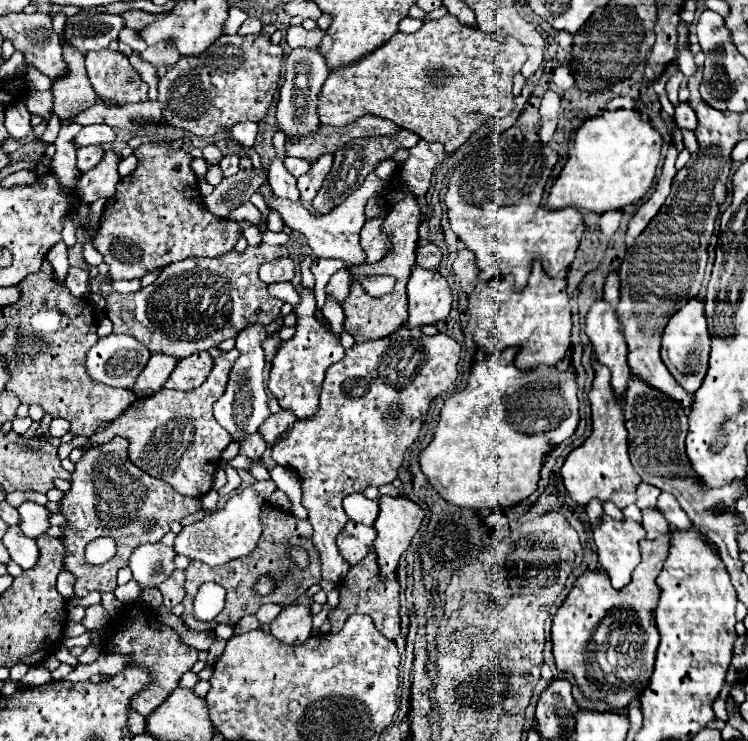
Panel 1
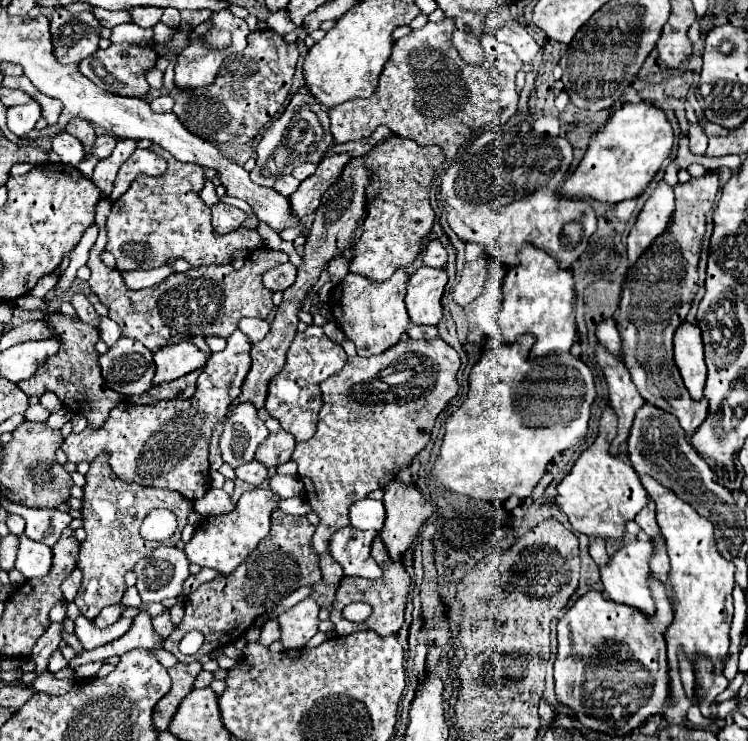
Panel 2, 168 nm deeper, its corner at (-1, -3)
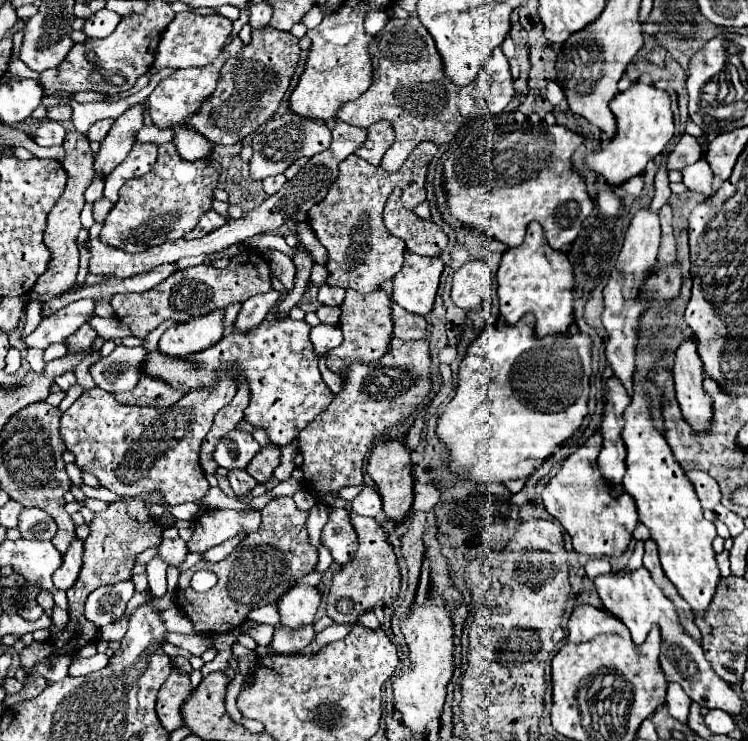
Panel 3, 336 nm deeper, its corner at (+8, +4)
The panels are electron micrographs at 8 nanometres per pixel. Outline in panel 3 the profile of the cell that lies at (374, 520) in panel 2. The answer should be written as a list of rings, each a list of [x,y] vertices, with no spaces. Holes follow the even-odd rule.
[[[365,486],[363,492],[351,502],[351,512],[359,516],[369,516],[369,518],[375,518],[377,514],[381,514],[381,498],[377,490]]]

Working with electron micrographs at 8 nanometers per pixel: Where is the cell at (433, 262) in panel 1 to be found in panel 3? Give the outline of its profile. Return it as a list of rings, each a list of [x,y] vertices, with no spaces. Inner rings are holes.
[[[393,192],[385,206],[385,226],[390,234],[401,238],[407,250],[421,256],[439,256],[447,246],[445,232],[433,224],[425,222],[401,204],[401,192]]]

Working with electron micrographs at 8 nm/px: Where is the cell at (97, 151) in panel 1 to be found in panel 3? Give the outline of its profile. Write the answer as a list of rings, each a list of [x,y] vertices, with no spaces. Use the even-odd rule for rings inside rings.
[[[105,118],[105,120],[99,120],[99,122],[95,122],[91,128],[89,128],[89,140],[91,142],[101,142],[105,136],[107,136],[107,132],[109,132],[109,128],[111,128],[111,124],[113,124],[115,120],[113,118]]]

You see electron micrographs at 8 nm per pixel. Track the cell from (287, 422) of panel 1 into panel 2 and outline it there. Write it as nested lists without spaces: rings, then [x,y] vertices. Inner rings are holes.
[[[278,431],[276,435],[270,435],[256,451],[256,459],[266,467],[266,469],[276,469],[278,465],[290,461],[292,451],[294,451],[294,437],[286,431]]]

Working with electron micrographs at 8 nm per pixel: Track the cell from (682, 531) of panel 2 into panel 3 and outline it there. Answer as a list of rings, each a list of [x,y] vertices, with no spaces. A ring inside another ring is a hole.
[[[635,388],[633,400],[625,410],[625,426],[621,434],[627,446],[627,470],[623,488],[635,498],[639,520],[649,528],[651,538],[657,542],[661,566],[667,578],[673,582],[679,596],[691,604],[695,618],[703,618],[721,582],[717,552],[713,550],[717,530],[713,522],[703,518],[703,508],[695,488],[675,460],[663,434],[651,424],[647,406],[649,398],[641,388]]]

